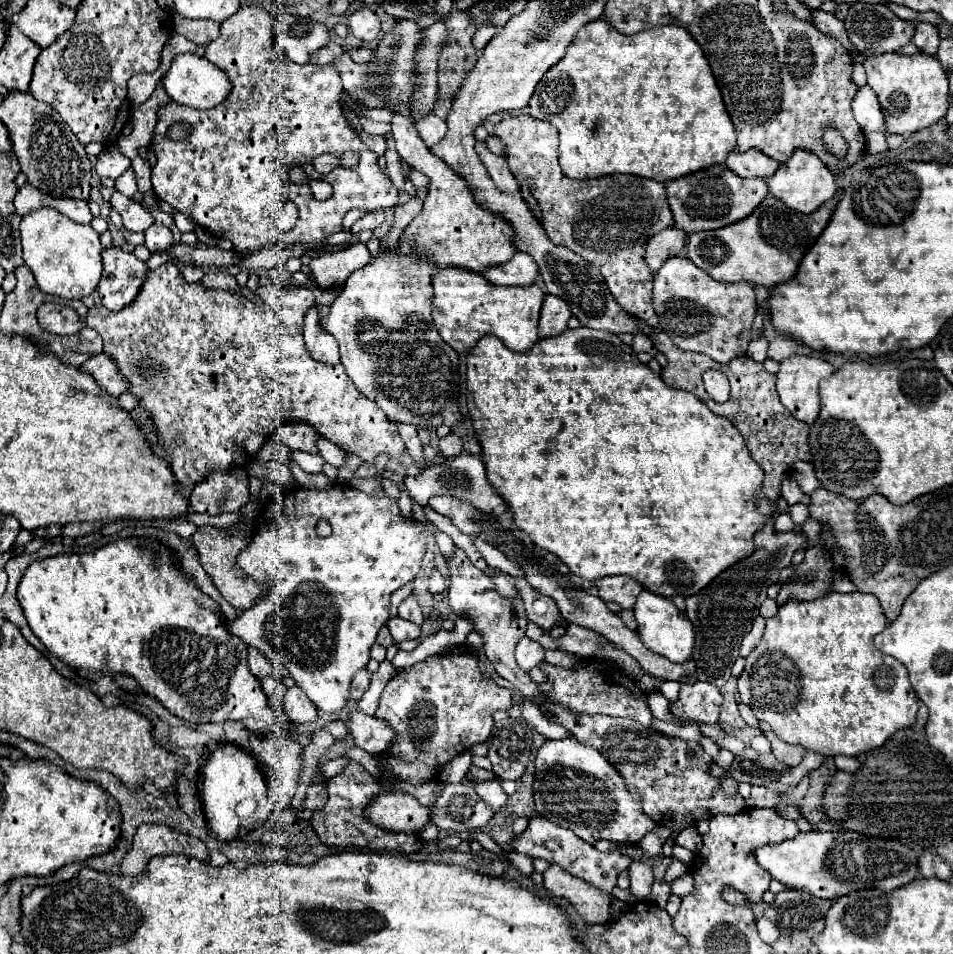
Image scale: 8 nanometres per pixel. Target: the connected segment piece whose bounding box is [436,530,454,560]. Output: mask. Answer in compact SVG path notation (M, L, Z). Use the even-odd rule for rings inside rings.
M436 532L436 542L438 542L438 546L440 546L440 552L446 556L446 560L450 558L450 554L452 554L452 550L454 550L454 542L444 534L444 532Z

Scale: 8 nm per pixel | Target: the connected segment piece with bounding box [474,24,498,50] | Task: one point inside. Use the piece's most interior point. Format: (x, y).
(484, 35)

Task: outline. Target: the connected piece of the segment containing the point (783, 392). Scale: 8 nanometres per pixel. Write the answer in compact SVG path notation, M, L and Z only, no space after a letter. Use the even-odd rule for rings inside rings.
M794 354L790 358L786 358L784 362L780 362L780 370L778 370L778 380L776 380L776 392L780 396L780 402L790 410L792 416L796 416L798 420L812 424L818 418L820 412L820 398L818 398L818 382L822 378L830 378L834 374L834 366L814 358L814 356L800 356Z

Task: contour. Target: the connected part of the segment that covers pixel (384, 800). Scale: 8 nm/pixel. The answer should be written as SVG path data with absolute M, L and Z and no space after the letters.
M388 792L370 802L368 820L386 830L420 832L430 822L430 810L414 796L404 792Z

